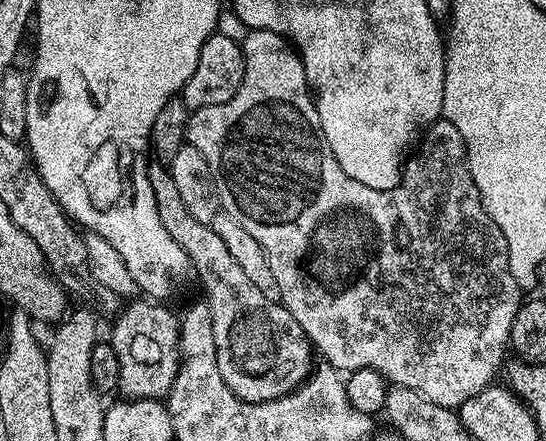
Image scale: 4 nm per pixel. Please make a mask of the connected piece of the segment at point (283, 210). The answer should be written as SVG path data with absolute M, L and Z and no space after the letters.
M248 30L241 46L245 57L245 77L241 81L241 89L237 89L237 93L233 93L233 97L221 105L209 105L191 111L185 139L198 149L201 157L205 157L205 162L209 164L209 173L213 173L222 210L253 237L257 237L265 249L265 257L269 257L269 269L273 269L273 277L277 277L279 299L283 306L289 309L289 313L293 313L297 325L301 325L310 339L312 348L318 354L320 351L327 358L324 360L340 373L373 369L384 375L388 384L413 389L421 393L421 397L433 401L433 405L452 409L477 397L477 393L496 382L495 374L498 371L500 374L508 358L506 355L509 355L511 326L521 306L521 289L513 273L509 273L509 249L505 233L501 233L499 226L489 217L481 201L481 193L471 176L471 167L467 164L467 146L465 137L461 137L461 129L440 117L423 136L414 154L404 163L403 176L397 186L388 191L369 189L369 185L353 181L353 177L349 177L349 173L337 165L337 157L333 157L333 149L329 149L323 136L313 92L307 86L303 61L290 42L272 31Z

